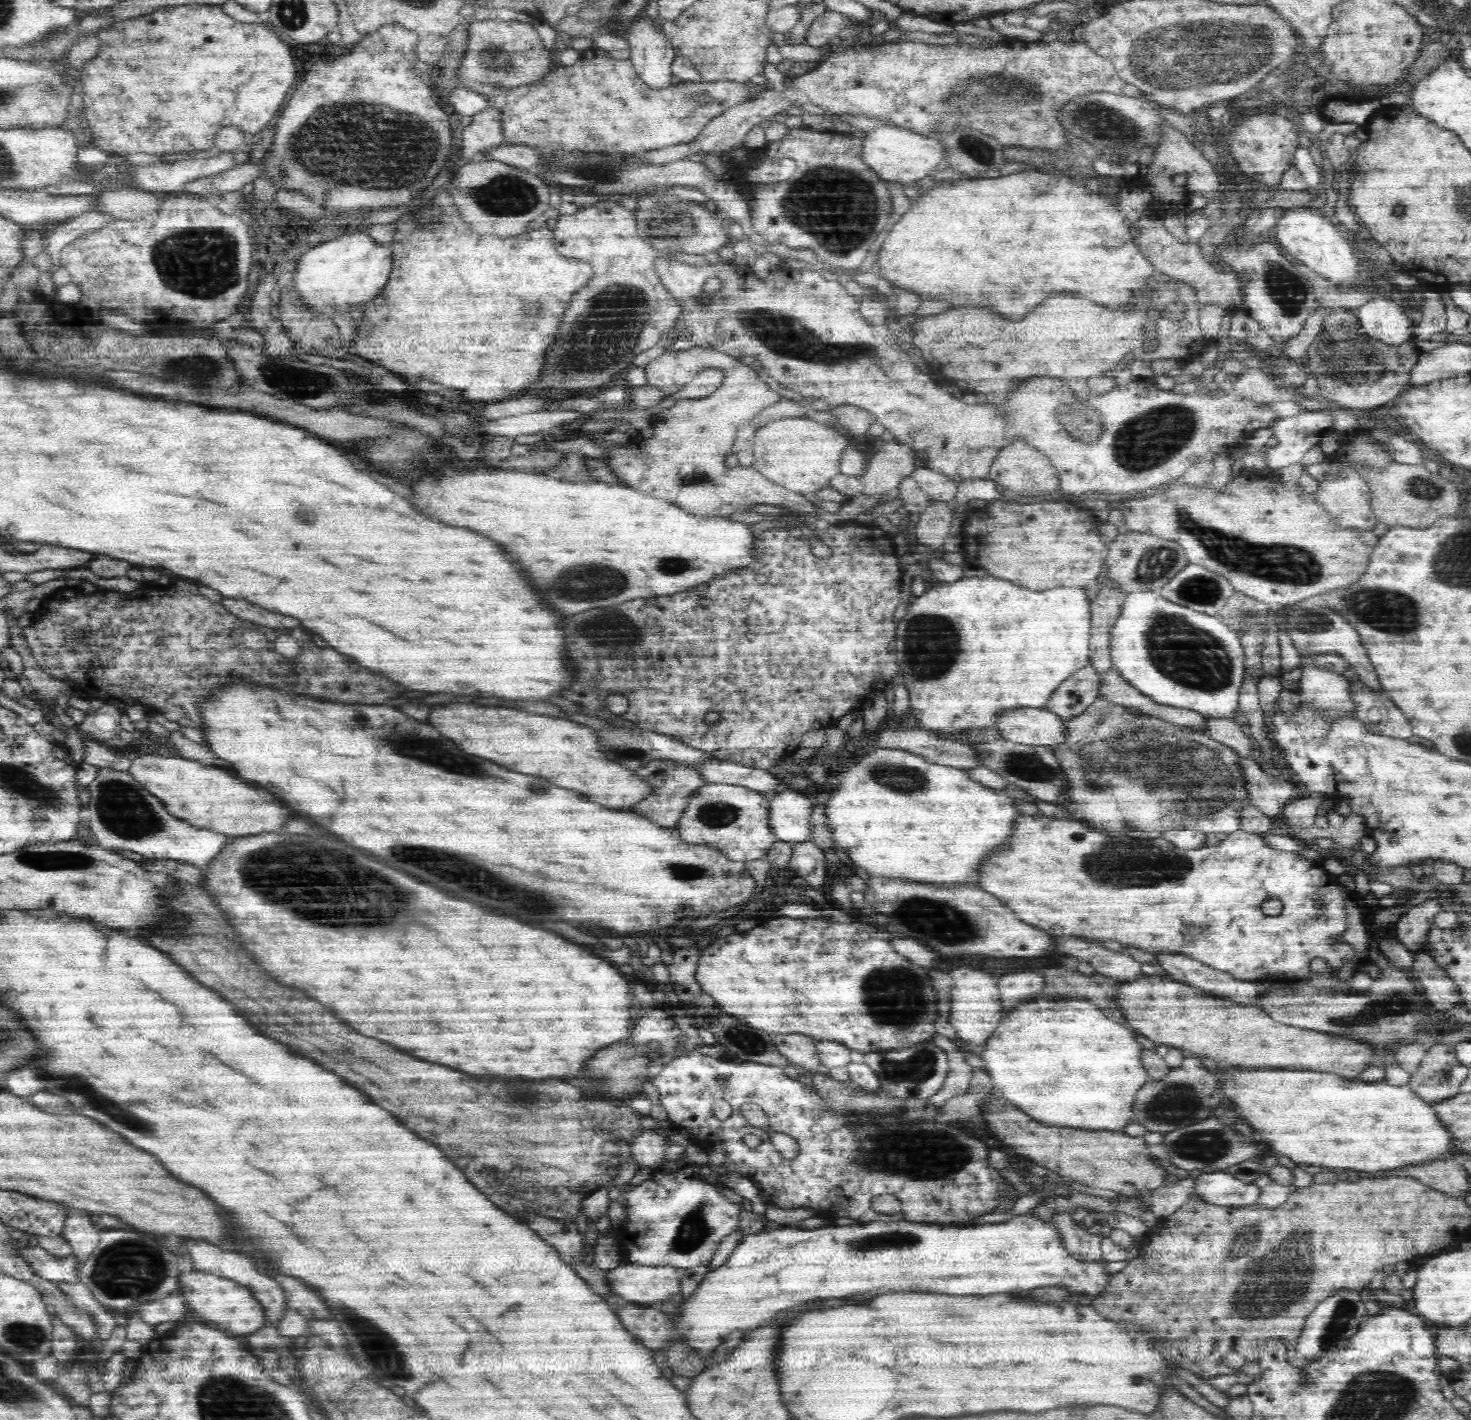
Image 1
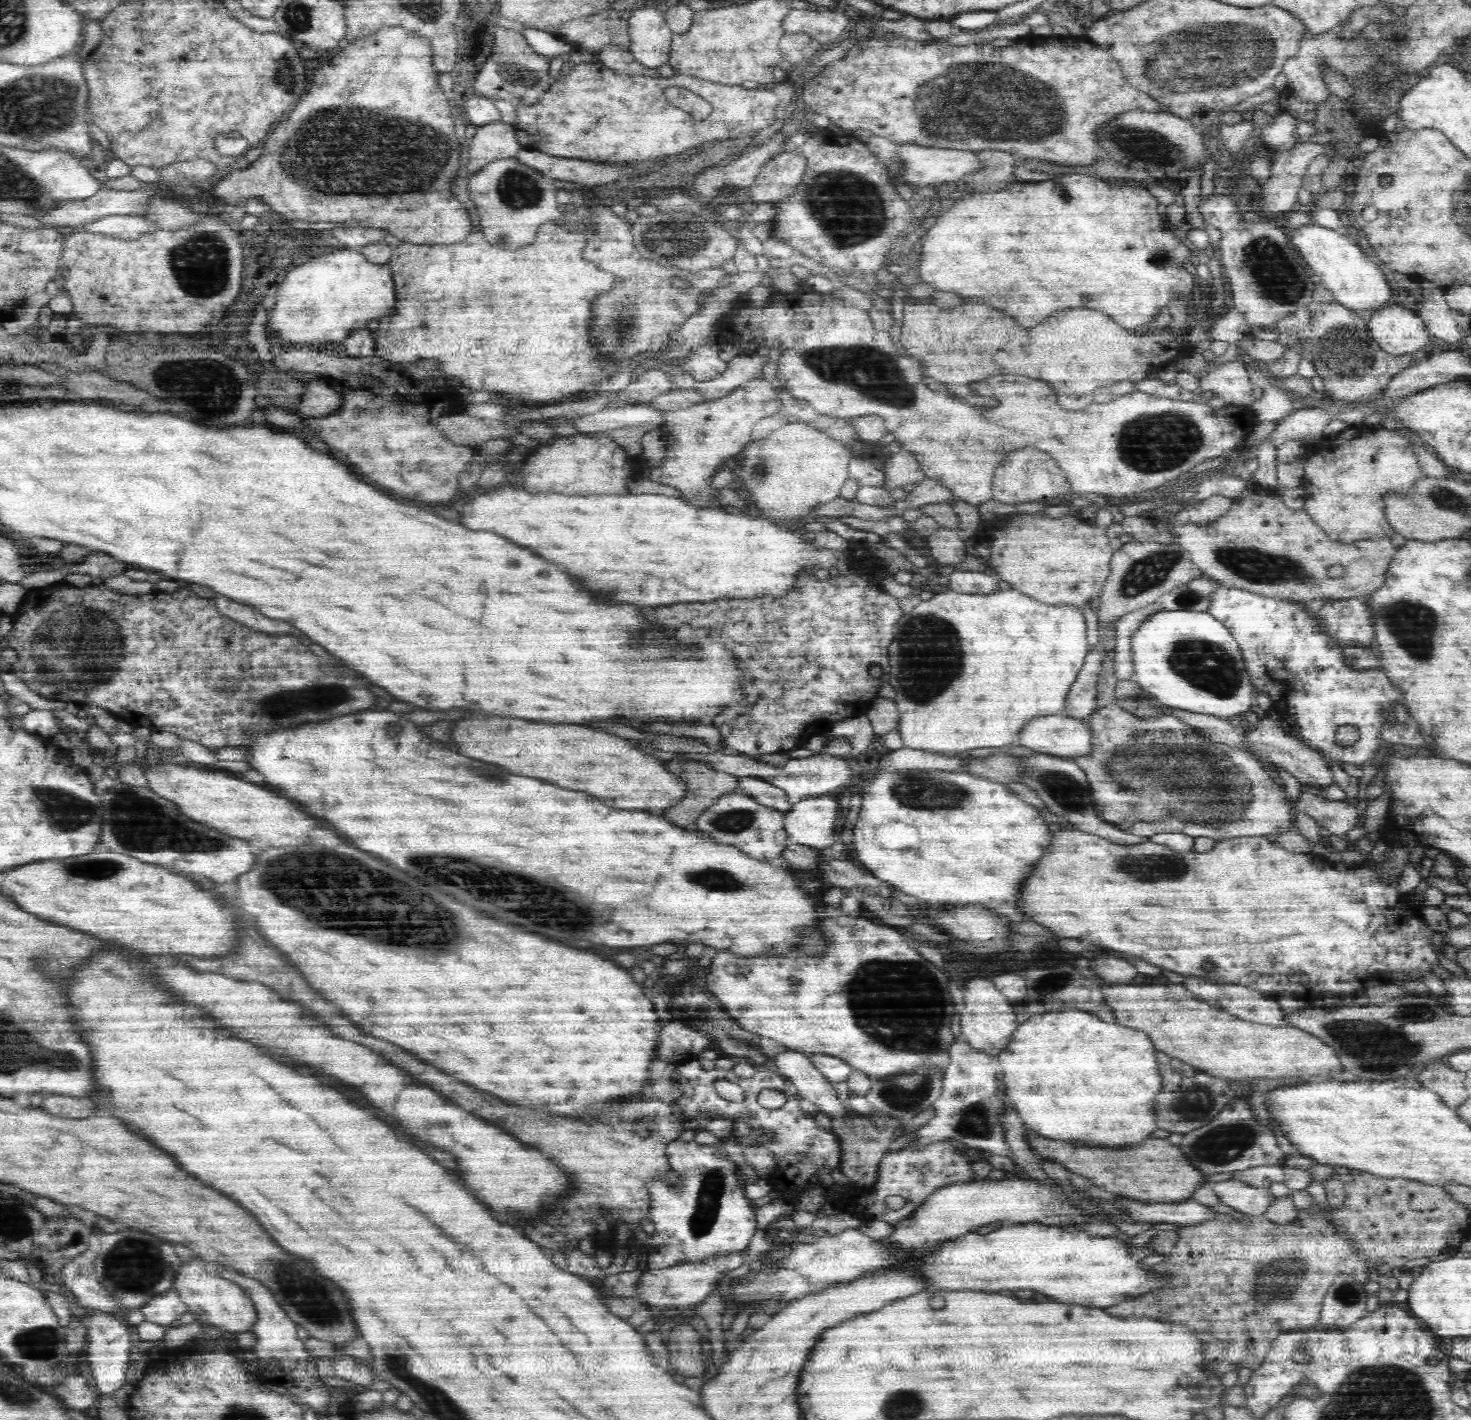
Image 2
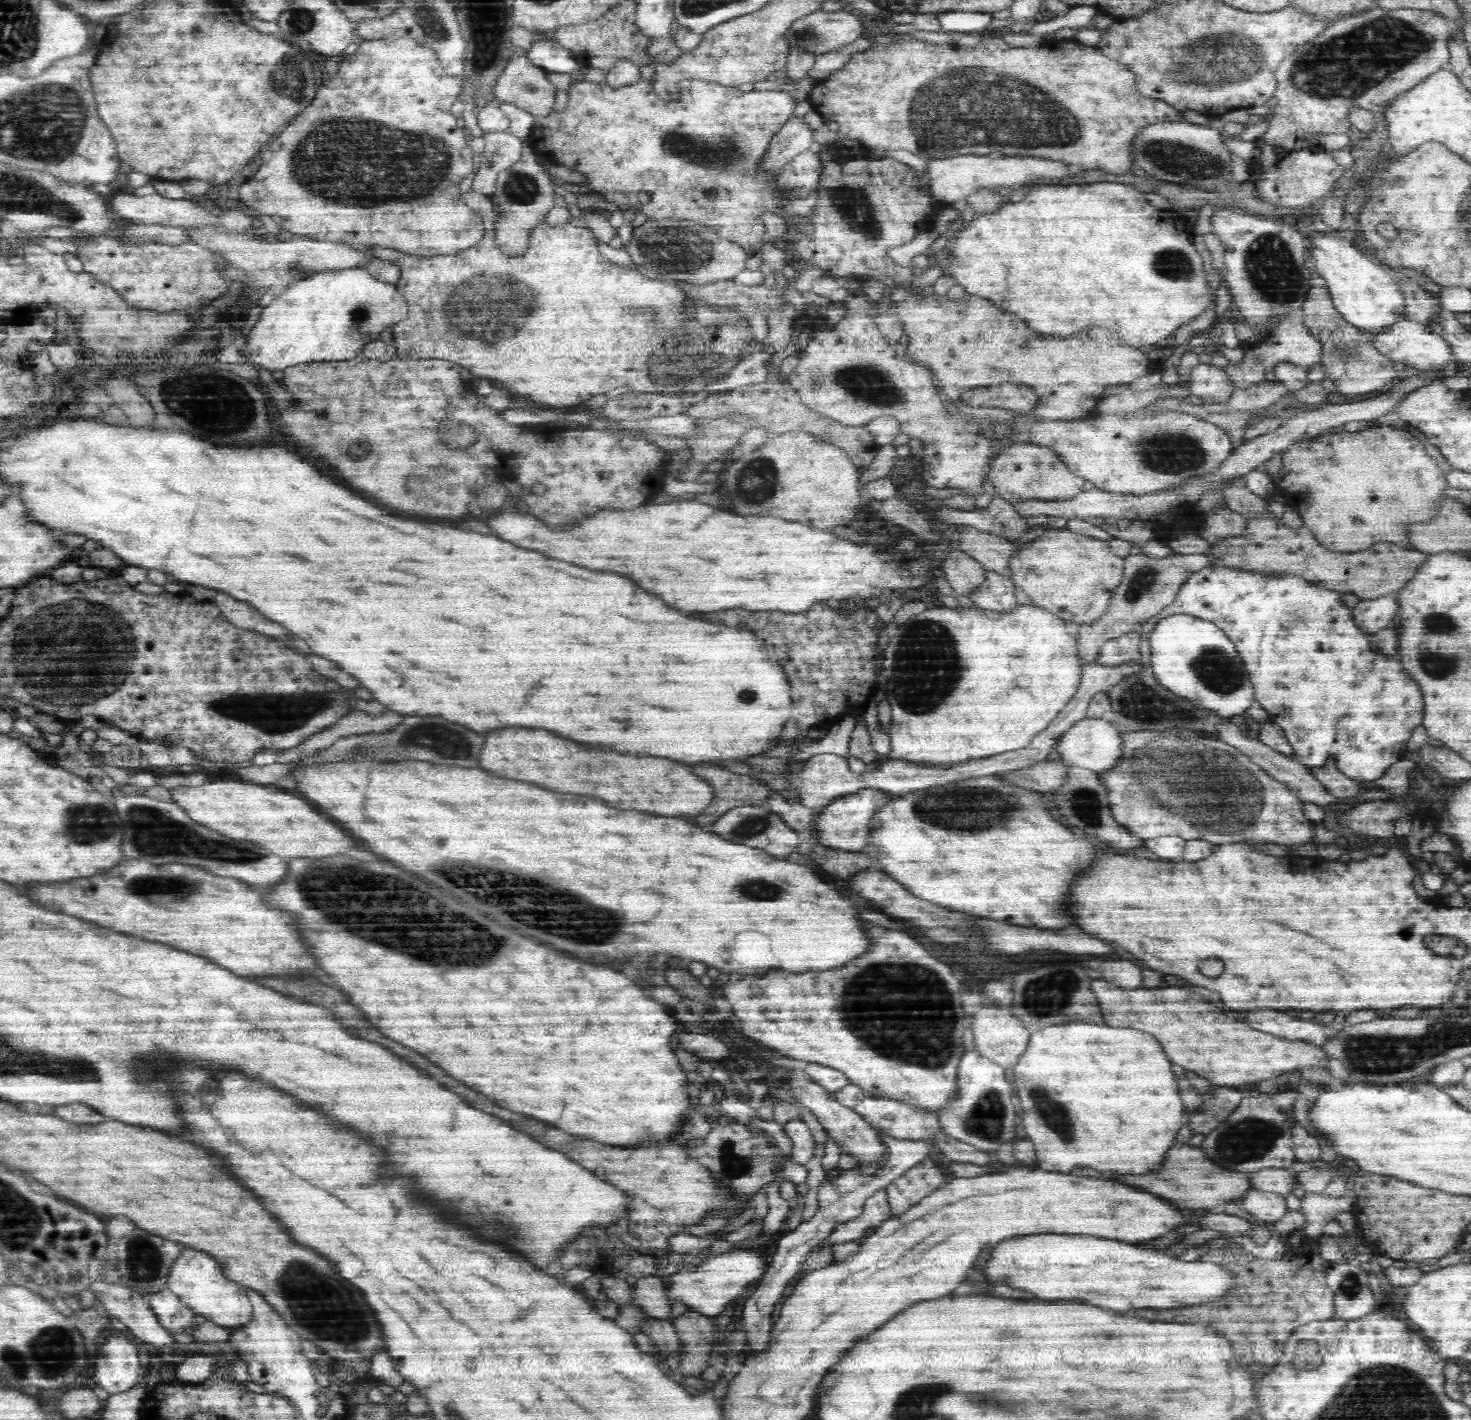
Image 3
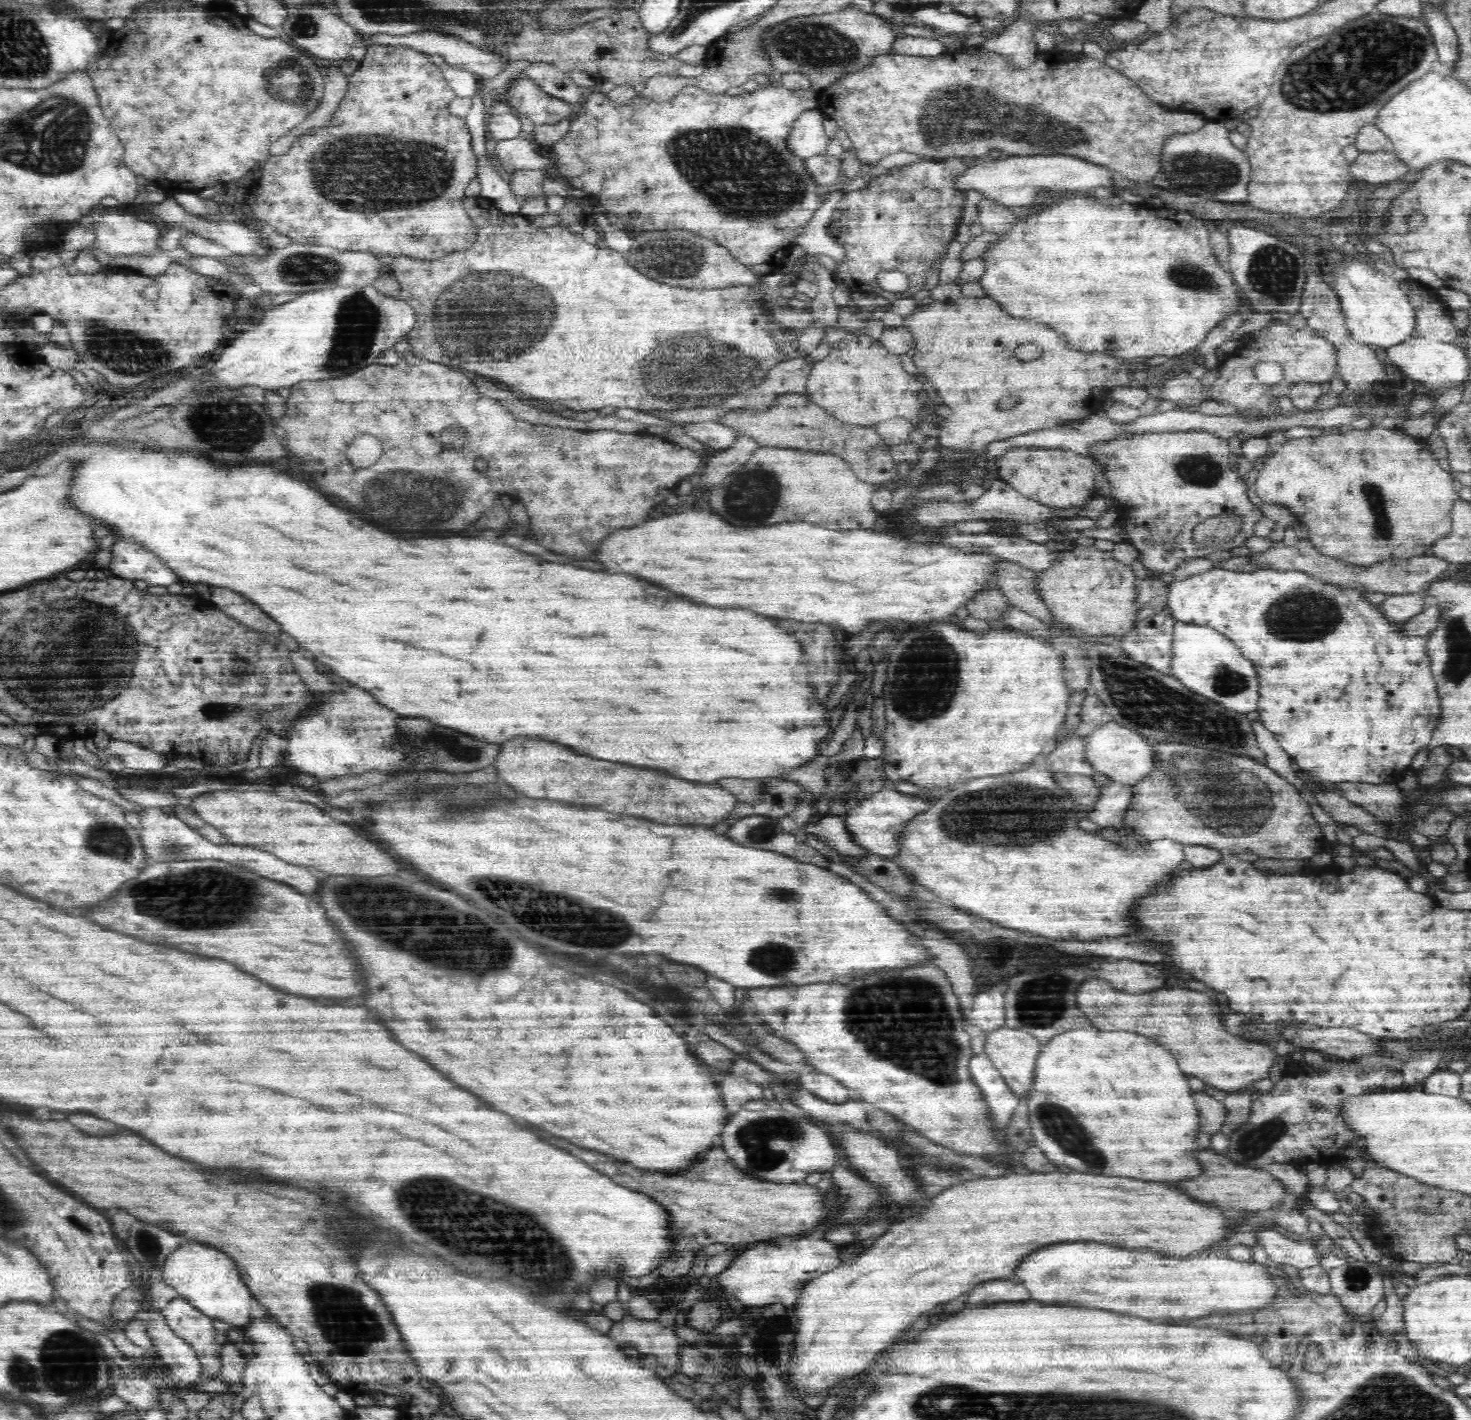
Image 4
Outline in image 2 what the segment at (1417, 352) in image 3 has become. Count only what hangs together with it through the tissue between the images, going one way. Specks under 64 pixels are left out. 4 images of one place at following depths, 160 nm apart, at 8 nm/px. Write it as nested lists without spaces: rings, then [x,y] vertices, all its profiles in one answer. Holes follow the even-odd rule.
[[[1393,301],[1374,308],[1366,324],[1372,338],[1390,354],[1414,354],[1431,343],[1430,334],[1418,314]]]

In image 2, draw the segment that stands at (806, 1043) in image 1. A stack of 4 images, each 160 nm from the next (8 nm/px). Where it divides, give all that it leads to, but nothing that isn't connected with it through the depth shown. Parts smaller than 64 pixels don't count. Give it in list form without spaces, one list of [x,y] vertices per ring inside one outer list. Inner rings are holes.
[[[787,1048],[776,1054],[776,1066],[781,1074],[795,1084],[798,1095],[818,1106],[821,1112],[838,1116],[842,1105],[823,1072],[812,1063],[811,1054],[800,1048]]]

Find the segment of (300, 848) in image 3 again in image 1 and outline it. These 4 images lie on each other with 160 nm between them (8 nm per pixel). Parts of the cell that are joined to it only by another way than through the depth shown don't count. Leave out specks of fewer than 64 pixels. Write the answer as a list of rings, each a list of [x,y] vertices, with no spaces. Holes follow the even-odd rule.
[[[176,754],[138,755],[131,760],[129,771],[134,780],[160,800],[168,813],[196,828],[206,828],[228,836],[240,836],[252,832],[277,832],[290,818],[289,812],[280,804],[266,800],[258,788],[252,788],[232,778],[222,768],[202,766],[196,760],[178,758]]]

